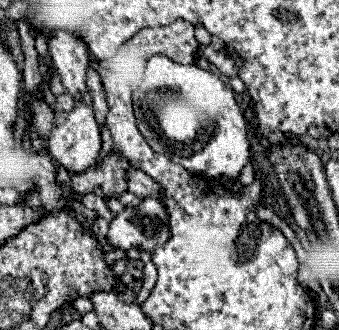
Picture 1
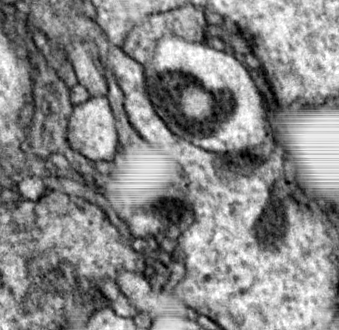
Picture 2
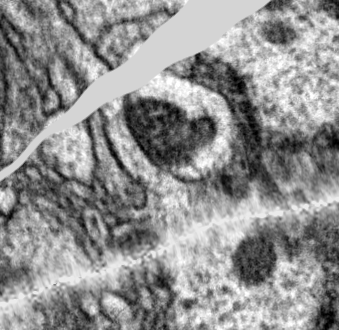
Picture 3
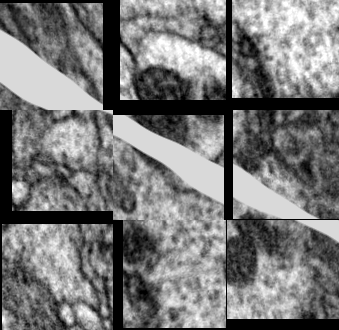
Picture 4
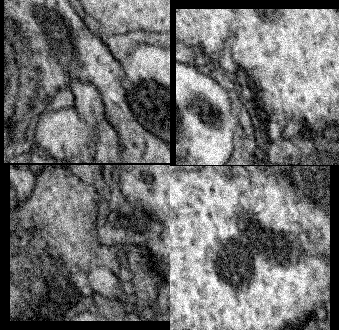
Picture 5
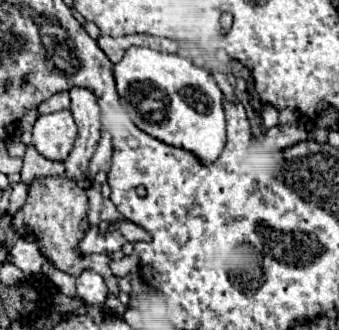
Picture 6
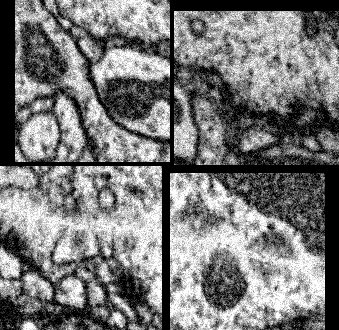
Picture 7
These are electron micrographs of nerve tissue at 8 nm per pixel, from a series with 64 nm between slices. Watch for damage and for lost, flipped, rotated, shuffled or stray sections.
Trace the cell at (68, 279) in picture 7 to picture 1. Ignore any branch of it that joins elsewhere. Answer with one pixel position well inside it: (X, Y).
(122, 321)

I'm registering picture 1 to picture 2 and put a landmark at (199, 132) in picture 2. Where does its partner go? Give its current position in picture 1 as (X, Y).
(180, 150)

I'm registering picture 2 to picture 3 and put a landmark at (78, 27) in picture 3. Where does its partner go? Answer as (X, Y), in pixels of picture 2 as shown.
(103, 24)

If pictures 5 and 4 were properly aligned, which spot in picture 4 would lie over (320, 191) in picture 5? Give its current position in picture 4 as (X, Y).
(338, 184)

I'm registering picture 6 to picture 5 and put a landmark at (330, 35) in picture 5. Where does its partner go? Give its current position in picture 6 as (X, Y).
(324, 27)

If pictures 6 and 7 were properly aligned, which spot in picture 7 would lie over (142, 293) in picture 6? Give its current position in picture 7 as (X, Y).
(124, 300)

